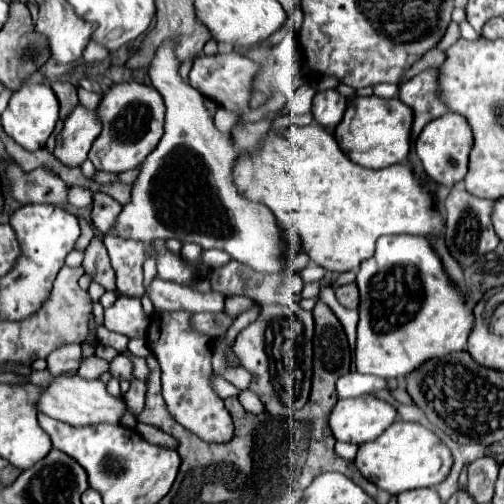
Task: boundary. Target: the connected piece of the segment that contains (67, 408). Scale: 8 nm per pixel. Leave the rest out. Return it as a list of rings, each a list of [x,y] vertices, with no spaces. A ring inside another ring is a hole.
[[[79,376],[73,378],[53,378],[53,382],[45,388],[45,394],[39,400],[39,410],[55,420],[67,422],[71,426],[87,426],[87,424],[119,424],[121,416],[127,412],[127,404],[123,398],[111,396],[101,380],[83,380]]]

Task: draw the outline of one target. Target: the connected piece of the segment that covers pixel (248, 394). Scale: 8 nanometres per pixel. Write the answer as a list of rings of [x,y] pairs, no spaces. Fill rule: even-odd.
[[[243,390],[241,394],[239,394],[239,402],[241,402],[241,406],[247,410],[247,412],[251,412],[251,414],[261,414],[265,408],[263,408],[263,404],[261,404],[261,400],[251,392],[251,390]]]

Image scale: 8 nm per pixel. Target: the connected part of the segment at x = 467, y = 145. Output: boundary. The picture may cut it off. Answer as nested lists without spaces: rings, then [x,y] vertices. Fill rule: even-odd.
[[[447,112],[445,116],[429,122],[415,142],[417,156],[423,164],[429,180],[435,182],[435,184],[447,186],[447,188],[451,188],[455,182],[465,178],[471,146],[473,146],[473,134],[471,134],[467,120],[459,114],[453,114],[453,112]]]

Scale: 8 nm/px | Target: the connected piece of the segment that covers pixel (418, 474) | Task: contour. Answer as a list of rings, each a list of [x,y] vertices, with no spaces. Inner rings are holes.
[[[393,422],[377,440],[359,446],[355,456],[355,466],[375,486],[387,490],[389,494],[401,494],[413,488],[435,486],[447,478],[453,458],[449,448],[425,426],[417,422]]]

